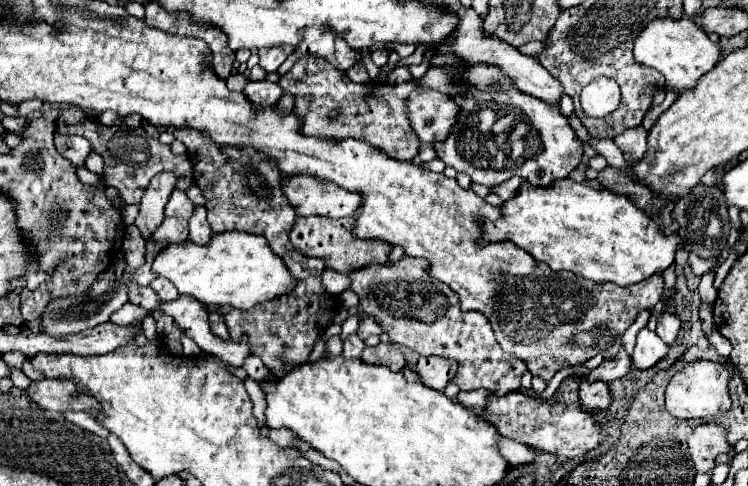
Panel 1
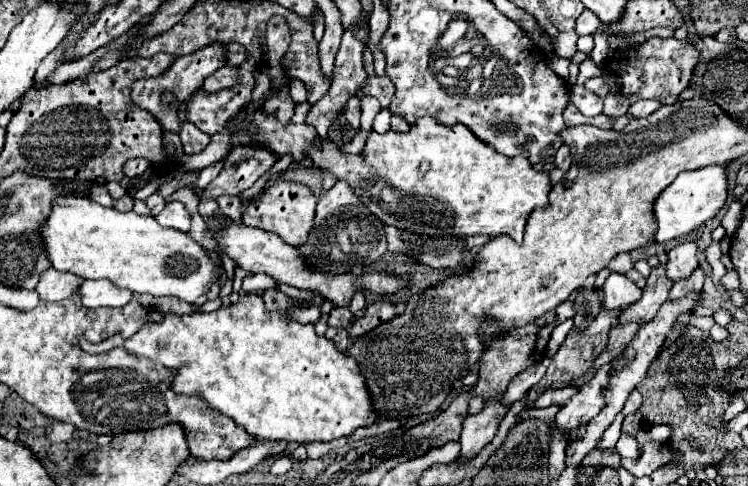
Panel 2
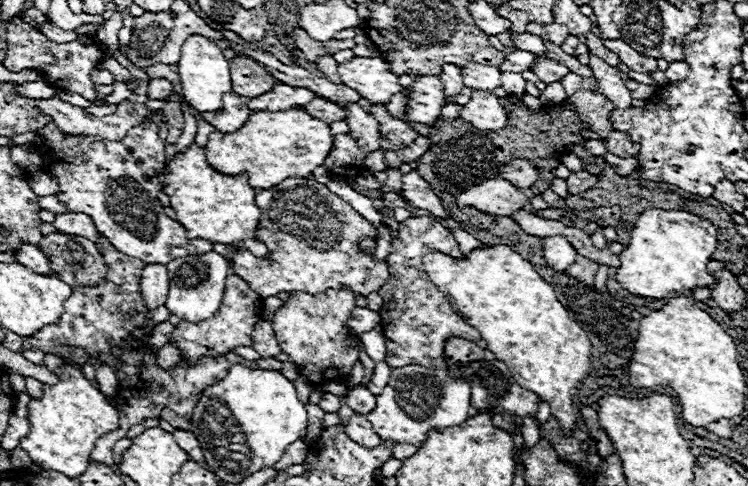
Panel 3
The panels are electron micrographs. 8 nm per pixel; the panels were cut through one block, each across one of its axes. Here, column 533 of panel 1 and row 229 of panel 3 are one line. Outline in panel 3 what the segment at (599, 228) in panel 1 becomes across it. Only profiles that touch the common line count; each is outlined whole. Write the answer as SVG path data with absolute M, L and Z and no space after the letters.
M190 144L158 172L158 178L162 180L162 190L170 196L170 206L176 210L178 222L186 228L188 238L204 238L212 244L234 244L262 258L268 254L268 248L254 238L262 212L254 202L254 188L248 184L244 172L236 176L216 172L206 162L204 146Z

